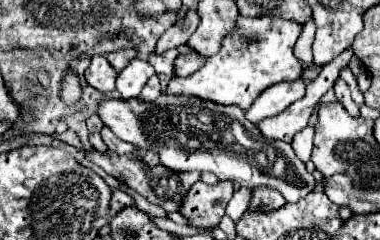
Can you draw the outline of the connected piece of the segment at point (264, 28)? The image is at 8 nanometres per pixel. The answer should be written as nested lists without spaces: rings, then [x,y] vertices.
[[[239,17],[237,27],[223,39],[221,51],[207,59],[207,63],[193,75],[185,79],[171,79],[167,93],[173,95],[195,95],[223,105],[239,105],[249,109],[251,103],[273,83],[293,81],[303,75],[303,63],[295,57],[293,47],[301,35],[303,27],[295,21],[281,17]]]

